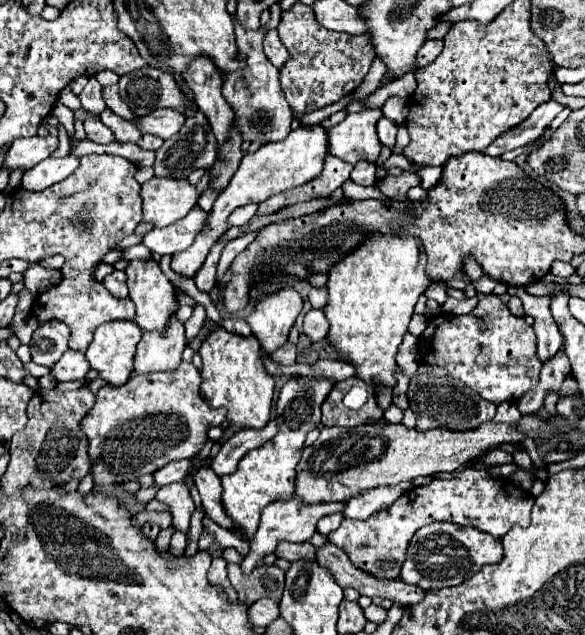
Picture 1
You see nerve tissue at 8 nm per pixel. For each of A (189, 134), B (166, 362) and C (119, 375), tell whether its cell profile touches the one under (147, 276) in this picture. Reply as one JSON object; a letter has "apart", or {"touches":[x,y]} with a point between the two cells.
{"A":"apart","B":{"touches":[160,333]},"C":{"touches":[138,326]}}

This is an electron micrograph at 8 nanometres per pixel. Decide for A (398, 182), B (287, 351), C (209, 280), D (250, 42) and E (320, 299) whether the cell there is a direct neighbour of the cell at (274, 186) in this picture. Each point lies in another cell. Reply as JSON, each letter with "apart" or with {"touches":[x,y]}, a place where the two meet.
{"A":"apart","B":"apart","C":{"touches":[204,259]},"D":{"touches":[278,140]},"E":"apart"}

